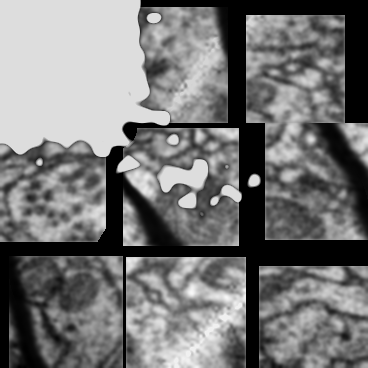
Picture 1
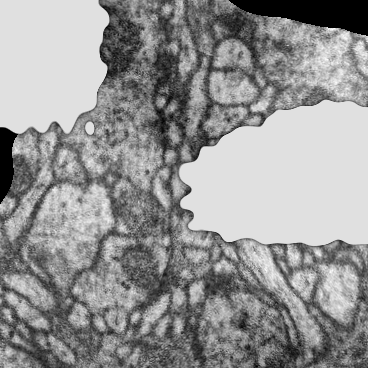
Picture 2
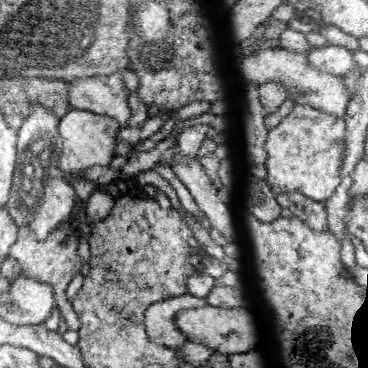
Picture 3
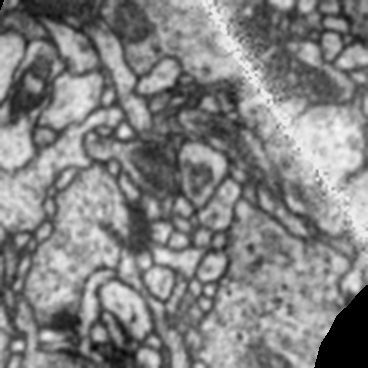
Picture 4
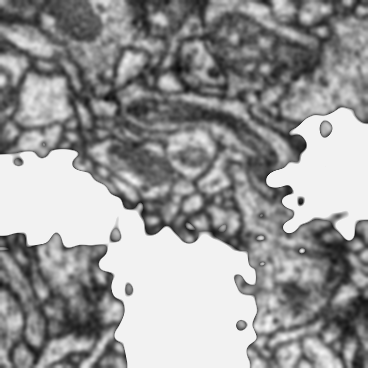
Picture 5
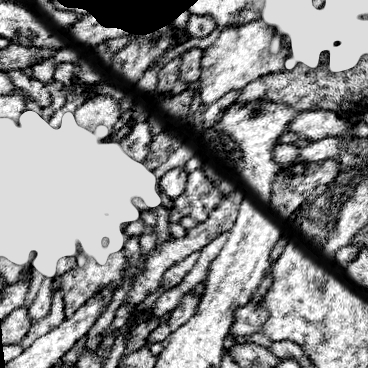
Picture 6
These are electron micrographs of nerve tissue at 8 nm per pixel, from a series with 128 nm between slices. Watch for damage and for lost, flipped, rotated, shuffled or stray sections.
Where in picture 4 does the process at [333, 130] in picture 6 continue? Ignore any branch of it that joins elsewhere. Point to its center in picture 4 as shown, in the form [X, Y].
[161, 80]

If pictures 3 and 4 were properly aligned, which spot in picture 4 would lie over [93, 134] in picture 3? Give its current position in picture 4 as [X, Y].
[76, 97]

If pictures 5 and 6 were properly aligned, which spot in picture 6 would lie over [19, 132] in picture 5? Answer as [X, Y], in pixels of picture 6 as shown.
[196, 45]

